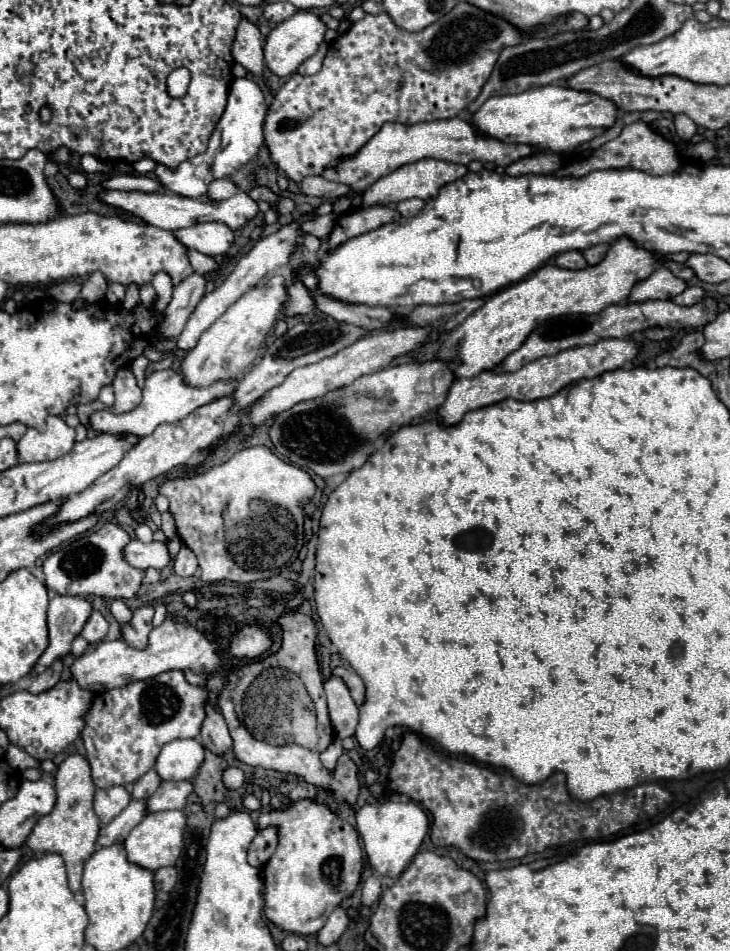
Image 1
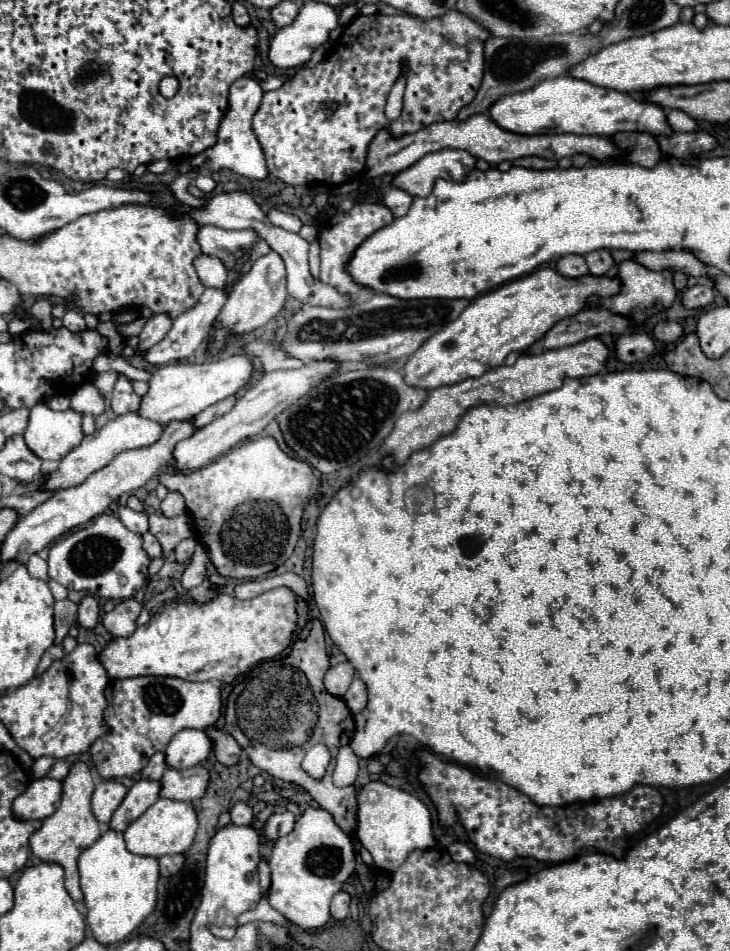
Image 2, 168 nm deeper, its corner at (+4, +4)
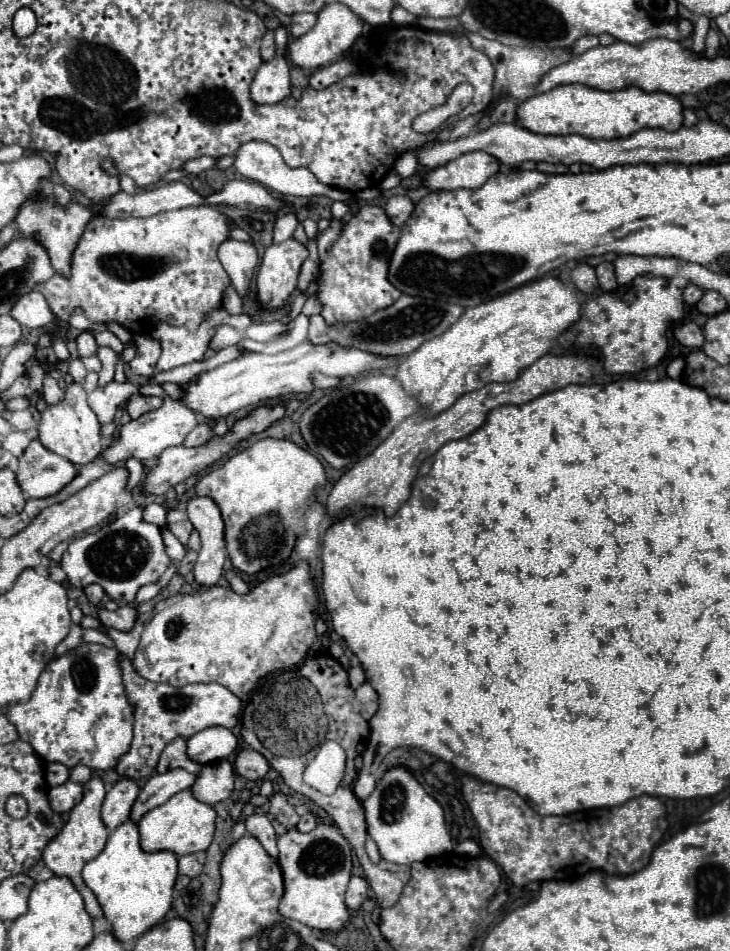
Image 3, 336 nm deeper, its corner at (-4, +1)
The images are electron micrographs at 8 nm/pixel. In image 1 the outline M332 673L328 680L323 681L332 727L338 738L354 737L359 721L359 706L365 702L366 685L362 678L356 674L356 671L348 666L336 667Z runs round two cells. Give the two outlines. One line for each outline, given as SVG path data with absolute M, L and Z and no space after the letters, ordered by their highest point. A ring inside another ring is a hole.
M341 665L340 667L336 667L332 673L344 680L352 699L354 699L356 705L361 706L365 702L366 685L364 685L362 678L356 674L356 671L348 668L348 666Z
M331 675L323 681L329 718L338 738L354 737L359 721L359 706L350 695L344 680Z

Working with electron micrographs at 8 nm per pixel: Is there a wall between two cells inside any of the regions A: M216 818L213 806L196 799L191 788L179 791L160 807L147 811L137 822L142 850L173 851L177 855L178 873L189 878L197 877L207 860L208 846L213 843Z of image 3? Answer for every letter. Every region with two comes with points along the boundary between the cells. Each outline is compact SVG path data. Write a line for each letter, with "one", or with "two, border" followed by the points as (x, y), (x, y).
A: two, border (206, 852), (200, 850), (177, 856)

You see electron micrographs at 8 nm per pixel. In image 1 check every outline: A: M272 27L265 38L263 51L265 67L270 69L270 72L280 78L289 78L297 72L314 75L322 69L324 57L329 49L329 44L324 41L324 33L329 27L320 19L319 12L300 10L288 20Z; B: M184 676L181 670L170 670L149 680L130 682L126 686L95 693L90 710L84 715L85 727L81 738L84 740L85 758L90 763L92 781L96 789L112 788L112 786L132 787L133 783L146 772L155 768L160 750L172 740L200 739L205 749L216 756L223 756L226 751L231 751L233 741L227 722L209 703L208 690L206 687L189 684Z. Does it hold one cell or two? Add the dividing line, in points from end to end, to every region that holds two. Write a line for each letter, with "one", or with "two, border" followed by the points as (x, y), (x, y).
A: two, border (323, 41), (319, 44), (316, 51), (298, 68), (300, 71)
B: two, border (208, 703), (205, 705), (205, 718), (201, 723), (199, 738)

